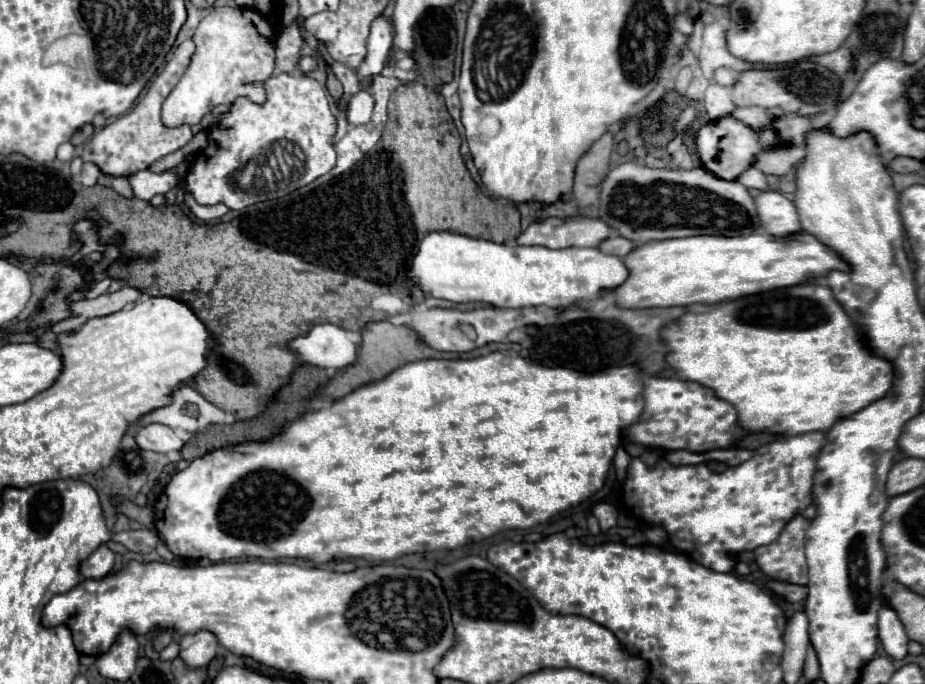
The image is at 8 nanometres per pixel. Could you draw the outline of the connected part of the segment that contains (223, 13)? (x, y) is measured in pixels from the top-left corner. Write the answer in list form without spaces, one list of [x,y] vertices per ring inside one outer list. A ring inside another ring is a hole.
[[[211,9],[195,29],[193,43],[197,49],[185,75],[163,103],[163,125],[197,125],[213,111],[213,107],[221,103],[231,105],[241,95],[253,99],[253,103],[265,103],[265,89],[261,87],[261,79],[269,79],[273,73],[277,33],[277,27],[273,27],[275,23],[275,15],[267,19],[261,13],[249,9]]]

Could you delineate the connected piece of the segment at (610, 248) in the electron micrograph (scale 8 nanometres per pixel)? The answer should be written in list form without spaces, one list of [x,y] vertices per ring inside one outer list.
[[[611,235],[609,239],[605,239],[605,241],[599,245],[599,249],[601,249],[603,253],[609,253],[609,255],[625,257],[625,255],[629,255],[629,251],[635,249],[635,243],[629,241],[629,239],[625,239],[625,237],[621,237],[621,235]]]

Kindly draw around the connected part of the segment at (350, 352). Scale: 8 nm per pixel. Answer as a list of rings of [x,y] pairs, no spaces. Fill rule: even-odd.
[[[315,325],[305,337],[297,337],[289,343],[299,357],[315,367],[345,369],[357,361],[357,335],[337,325]]]

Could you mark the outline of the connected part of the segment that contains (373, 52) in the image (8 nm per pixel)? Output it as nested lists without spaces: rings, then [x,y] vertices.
[[[379,15],[371,23],[371,35],[367,41],[367,57],[363,65],[357,67],[361,81],[371,81],[373,75],[381,73],[381,69],[385,67],[385,57],[389,55],[389,49],[391,49],[391,39],[393,39],[391,21],[385,15]]]

